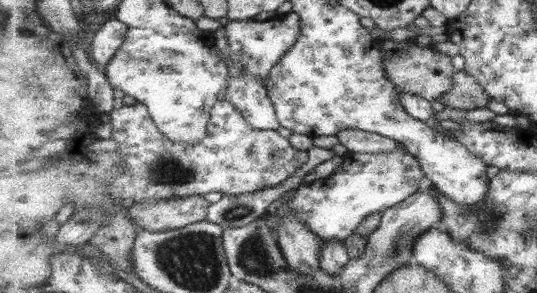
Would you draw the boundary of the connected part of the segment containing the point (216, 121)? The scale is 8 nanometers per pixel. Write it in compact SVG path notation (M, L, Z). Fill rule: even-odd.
M226 98L211 109L207 137L192 146L167 138L154 123L148 107L140 102L112 109L109 115L111 137L119 145L115 151L127 163L123 174L106 183L106 193L115 200L132 198L141 203L215 192L224 195L254 193L278 187L309 161L307 150L295 149L289 139L277 131L251 128L235 103Z

